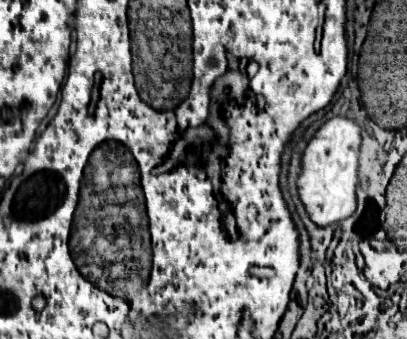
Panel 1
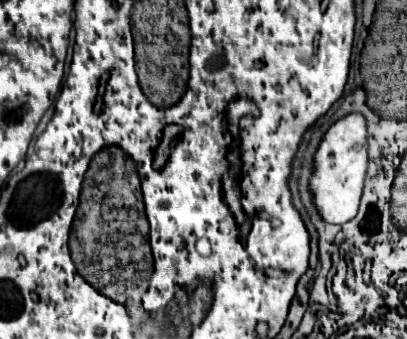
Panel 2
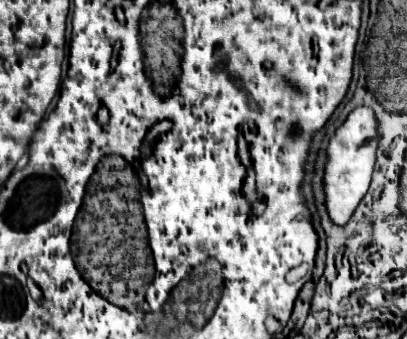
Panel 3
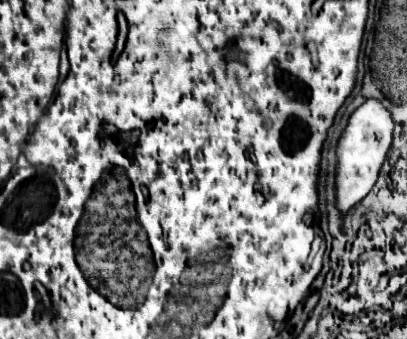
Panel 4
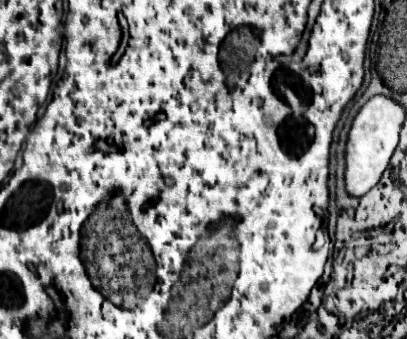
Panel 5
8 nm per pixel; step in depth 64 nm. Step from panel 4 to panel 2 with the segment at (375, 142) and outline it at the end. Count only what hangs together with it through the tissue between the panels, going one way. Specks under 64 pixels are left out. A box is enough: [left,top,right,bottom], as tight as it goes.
[310,112,368,224]

